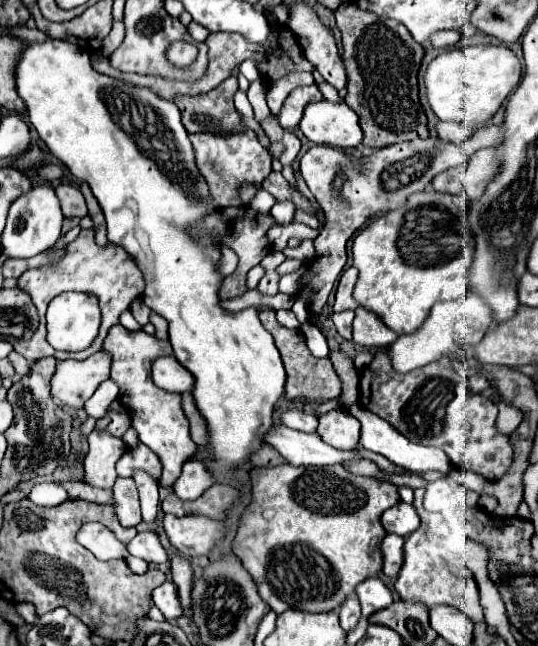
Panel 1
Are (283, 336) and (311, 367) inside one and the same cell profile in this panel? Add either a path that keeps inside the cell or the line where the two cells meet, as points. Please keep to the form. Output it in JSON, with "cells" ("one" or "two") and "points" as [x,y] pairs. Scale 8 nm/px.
{"cells":"one","points":[[295,356]]}

